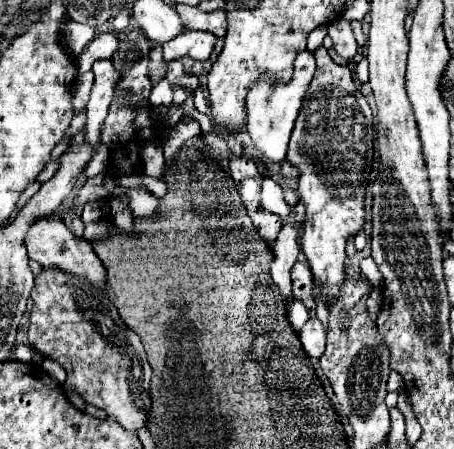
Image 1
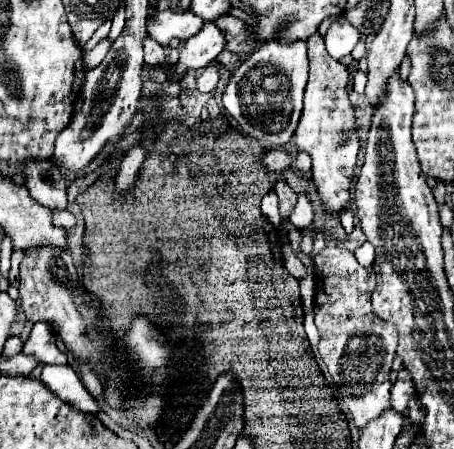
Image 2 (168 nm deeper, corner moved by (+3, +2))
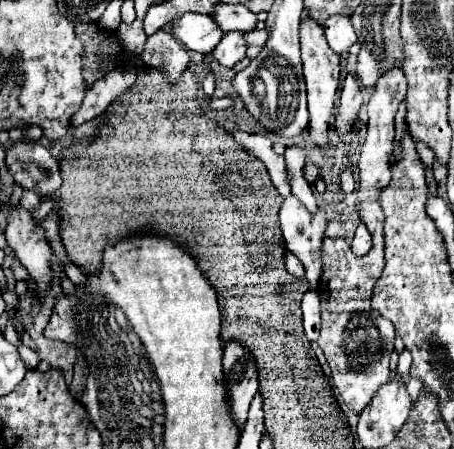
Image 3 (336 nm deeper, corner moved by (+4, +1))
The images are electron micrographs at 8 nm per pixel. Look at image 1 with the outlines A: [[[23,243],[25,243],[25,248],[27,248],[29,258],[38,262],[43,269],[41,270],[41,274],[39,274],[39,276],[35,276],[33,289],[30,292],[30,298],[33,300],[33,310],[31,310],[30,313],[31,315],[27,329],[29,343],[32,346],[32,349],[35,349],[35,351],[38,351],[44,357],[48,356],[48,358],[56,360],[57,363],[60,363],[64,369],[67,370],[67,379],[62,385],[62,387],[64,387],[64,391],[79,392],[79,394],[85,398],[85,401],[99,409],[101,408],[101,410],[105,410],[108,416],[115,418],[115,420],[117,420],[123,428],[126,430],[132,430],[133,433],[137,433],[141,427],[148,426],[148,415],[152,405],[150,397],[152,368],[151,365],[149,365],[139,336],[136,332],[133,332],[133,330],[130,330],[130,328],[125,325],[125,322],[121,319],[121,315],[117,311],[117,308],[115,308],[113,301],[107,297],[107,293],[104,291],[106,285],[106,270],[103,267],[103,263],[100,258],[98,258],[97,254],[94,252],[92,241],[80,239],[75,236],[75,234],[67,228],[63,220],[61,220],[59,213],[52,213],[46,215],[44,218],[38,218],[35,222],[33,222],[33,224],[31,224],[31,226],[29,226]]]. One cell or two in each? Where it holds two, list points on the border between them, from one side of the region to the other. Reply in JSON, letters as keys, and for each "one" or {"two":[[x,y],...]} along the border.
{"A":{"two":[[42,268],[59,267],[65,271],[85,277],[93,285],[103,290]]}}

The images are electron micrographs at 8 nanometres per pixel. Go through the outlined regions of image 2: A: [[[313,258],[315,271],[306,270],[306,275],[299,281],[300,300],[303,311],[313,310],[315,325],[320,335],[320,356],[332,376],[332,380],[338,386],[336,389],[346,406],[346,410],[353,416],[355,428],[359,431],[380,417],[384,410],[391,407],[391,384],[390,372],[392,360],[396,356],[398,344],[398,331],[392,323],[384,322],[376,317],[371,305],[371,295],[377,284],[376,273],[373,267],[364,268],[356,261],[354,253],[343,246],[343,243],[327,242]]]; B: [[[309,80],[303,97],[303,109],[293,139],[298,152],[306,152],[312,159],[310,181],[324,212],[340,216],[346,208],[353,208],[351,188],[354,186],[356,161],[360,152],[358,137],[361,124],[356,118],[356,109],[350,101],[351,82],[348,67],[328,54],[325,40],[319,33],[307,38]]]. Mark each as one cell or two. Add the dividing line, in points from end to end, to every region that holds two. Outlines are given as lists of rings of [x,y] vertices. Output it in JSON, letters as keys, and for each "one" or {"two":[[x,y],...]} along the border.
{"A":{"two":[[314,271],[315,292],[313,309]]},"B":"one"}

